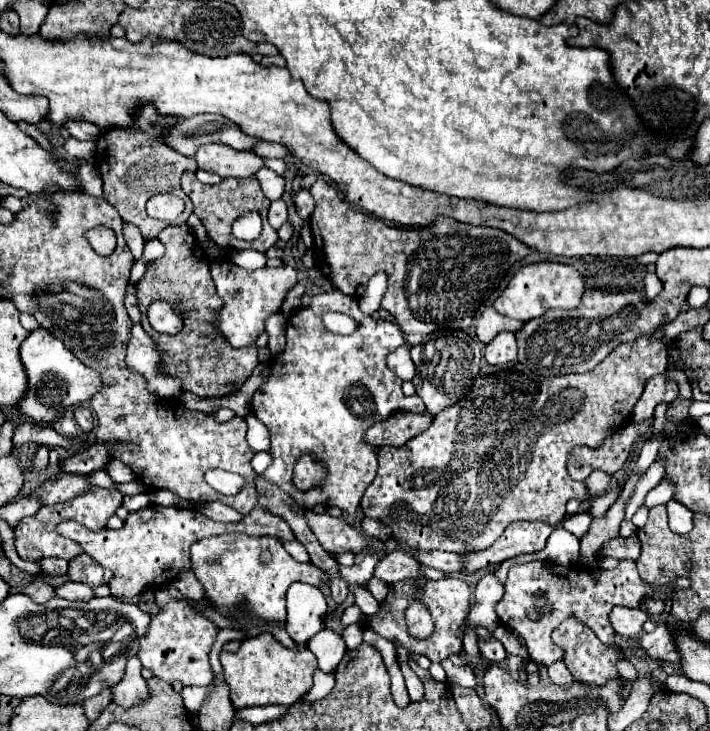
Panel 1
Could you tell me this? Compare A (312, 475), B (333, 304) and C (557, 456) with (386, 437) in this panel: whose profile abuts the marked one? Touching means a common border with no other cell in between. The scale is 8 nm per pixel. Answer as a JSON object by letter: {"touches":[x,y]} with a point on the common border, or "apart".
{"A":"apart","B":{"touches":[385,420]},"C":{"touches":[410,439]}}

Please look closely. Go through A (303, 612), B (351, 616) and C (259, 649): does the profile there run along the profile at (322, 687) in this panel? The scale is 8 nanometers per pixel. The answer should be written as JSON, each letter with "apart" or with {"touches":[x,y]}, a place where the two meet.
{"A":"apart","B":"apart","C":{"touches":[311,686]}}

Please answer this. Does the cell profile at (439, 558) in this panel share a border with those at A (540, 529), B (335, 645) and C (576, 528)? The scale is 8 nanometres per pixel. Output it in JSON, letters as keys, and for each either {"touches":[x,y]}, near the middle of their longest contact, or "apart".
{"A":{"touches":[461,562]},"B":"apart","C":"apart"}

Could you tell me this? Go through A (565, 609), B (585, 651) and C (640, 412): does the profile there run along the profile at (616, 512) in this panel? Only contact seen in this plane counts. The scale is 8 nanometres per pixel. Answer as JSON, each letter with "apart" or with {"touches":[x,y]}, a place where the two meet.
{"A":{"touches":[586,568]},"B":"apart","C":"apart"}

